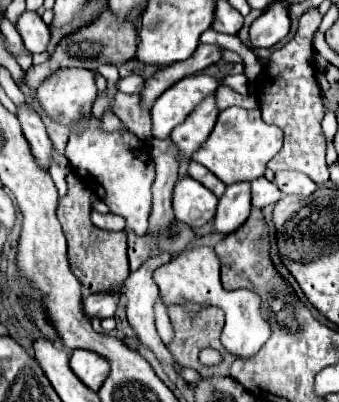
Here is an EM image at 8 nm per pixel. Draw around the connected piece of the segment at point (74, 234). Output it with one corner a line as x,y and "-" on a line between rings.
68,174
66,182
68,182
68,194
62,196
58,202
58,220
68,240
68,262
74,276
90,292
106,292
106,290
122,288
124,280
130,274
128,256
126,256
126,234
96,228
90,222
90,210
92,210
90,188
74,174

